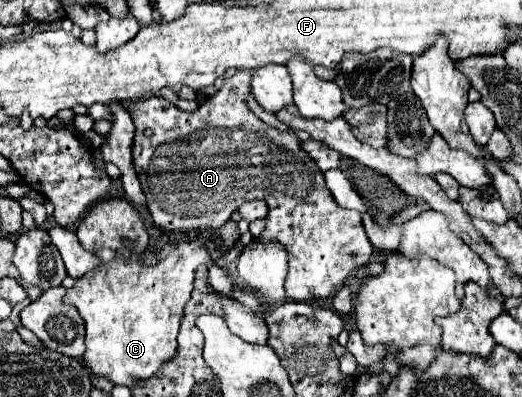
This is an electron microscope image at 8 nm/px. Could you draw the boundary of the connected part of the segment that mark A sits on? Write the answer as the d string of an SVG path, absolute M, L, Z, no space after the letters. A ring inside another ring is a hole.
M237 71L233 77L225 79L217 95L205 99L197 111L181 111L161 97L149 97L149 101L137 101L137 105L125 105L137 127L133 139L133 165L147 197L147 209L153 223L167 231L201 227L219 229L223 225L223 211L237 211L245 201L263 199L269 205L263 239L279 241L291 255L285 281L287 297L293 301L331 299L359 267L369 263L373 253L361 225L361 213L343 209L335 203L331 191L325 187L323 171L317 169L315 161L305 151L301 151L297 135L265 125L247 109L245 99L249 93L251 73Z

